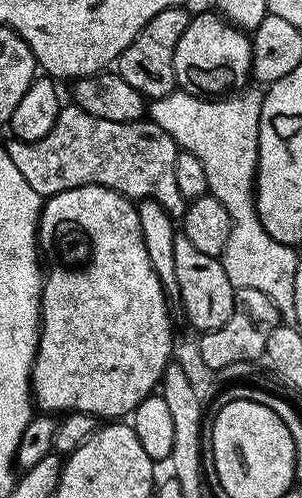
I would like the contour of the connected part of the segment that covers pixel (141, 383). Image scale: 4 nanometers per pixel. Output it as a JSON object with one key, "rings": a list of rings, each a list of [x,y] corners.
{"rings":[[[81,186],[65,190],[59,194],[49,195],[42,207],[42,217],[38,219],[38,233],[50,234],[50,246],[62,250],[58,254],[59,266],[47,269],[42,284],[42,320],[38,332],[38,351],[34,357],[34,366],[30,370],[30,389],[37,409],[42,412],[84,412],[92,414],[99,420],[118,420],[129,415],[148,395],[155,393],[161,383],[162,372],[171,365],[170,353],[174,350],[174,330],[170,327],[170,310],[166,294],[162,291],[160,280],[148,258],[148,248],[140,232],[138,207],[131,199],[124,197],[116,190],[103,186]]]}

